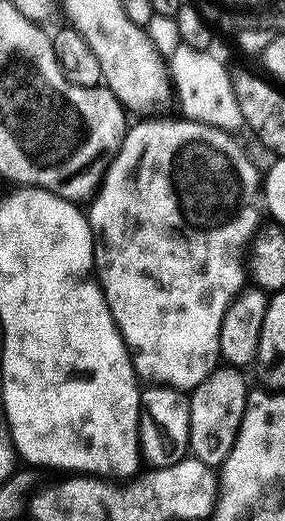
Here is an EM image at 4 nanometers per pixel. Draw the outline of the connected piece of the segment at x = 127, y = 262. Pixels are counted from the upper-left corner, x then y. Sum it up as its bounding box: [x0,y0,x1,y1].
[86,119,246,391]

